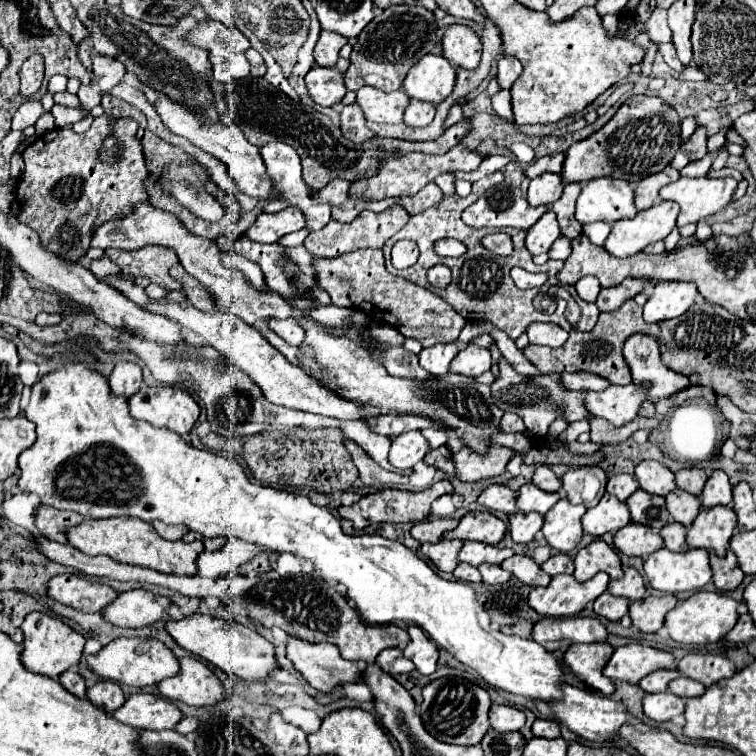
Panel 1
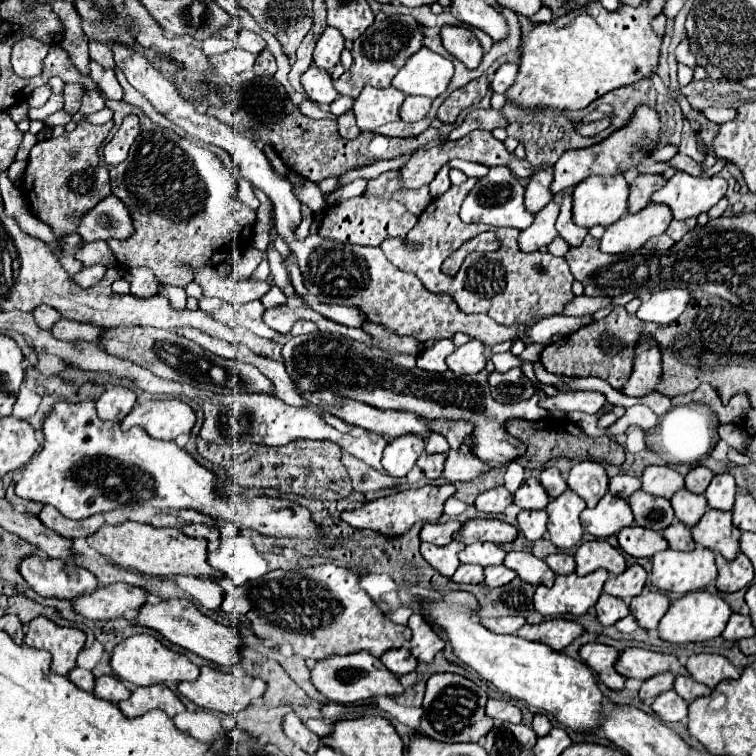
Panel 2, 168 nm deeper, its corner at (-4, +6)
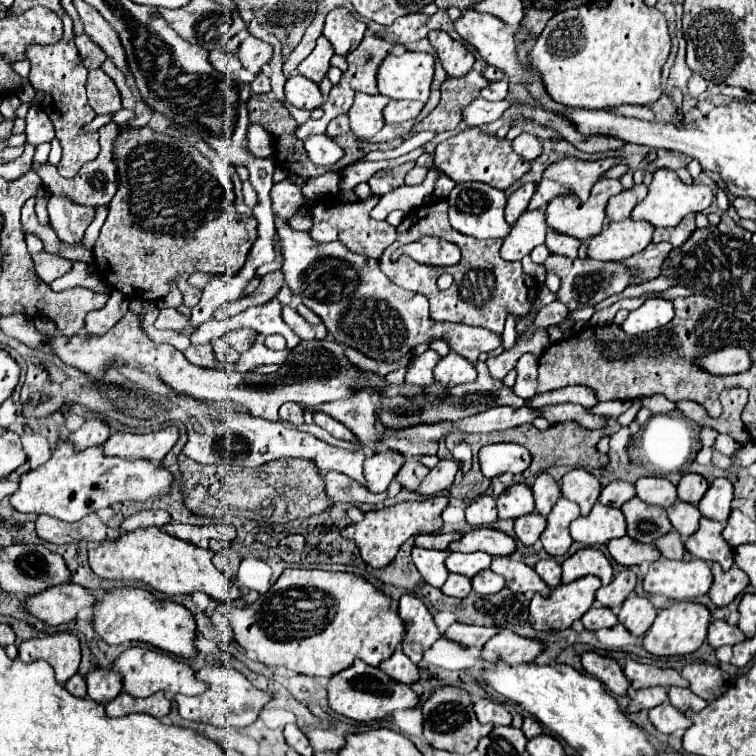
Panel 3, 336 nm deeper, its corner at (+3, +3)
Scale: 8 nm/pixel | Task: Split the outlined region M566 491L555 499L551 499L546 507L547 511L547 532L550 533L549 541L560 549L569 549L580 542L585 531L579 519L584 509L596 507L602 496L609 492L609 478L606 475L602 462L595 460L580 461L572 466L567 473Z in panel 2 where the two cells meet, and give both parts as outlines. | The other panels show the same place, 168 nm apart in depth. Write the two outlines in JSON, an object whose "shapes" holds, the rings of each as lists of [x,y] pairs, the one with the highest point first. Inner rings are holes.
{"shapes":[[[[580,461],[572,466],[566,478],[568,488],[586,501],[587,508],[596,507],[609,492],[609,478],[602,462]]],[[[570,488],[548,502],[545,510],[548,519],[547,532],[550,533],[549,541],[553,545],[560,549],[569,549],[580,542],[585,531],[579,516],[584,509],[587,509],[586,501]]]]}

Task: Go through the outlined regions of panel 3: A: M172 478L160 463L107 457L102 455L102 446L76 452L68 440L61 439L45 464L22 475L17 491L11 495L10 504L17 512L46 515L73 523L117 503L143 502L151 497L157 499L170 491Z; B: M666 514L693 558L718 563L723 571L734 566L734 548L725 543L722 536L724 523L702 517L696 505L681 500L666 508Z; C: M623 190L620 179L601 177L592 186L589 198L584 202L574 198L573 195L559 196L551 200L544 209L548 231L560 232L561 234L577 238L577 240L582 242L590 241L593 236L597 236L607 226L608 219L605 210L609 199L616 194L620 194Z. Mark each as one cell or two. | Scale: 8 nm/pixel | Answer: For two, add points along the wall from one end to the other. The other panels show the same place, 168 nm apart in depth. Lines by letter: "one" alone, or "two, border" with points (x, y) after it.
A: one
B: two, border (702, 517), (698, 521), (698, 527), (685, 540)
C: one

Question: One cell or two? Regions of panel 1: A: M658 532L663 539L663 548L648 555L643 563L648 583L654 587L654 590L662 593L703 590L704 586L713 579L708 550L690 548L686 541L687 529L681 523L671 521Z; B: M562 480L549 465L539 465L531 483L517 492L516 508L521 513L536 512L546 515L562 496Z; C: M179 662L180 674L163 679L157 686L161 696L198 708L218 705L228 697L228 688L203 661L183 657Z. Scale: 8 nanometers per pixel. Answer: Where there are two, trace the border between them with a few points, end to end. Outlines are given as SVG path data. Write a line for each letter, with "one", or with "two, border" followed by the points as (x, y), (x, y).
A: two, border (663, 548), (675, 552), (691, 548)
B: two, border (531, 483), (533, 482), (547, 492), (558, 491), (561, 493)
C: one

